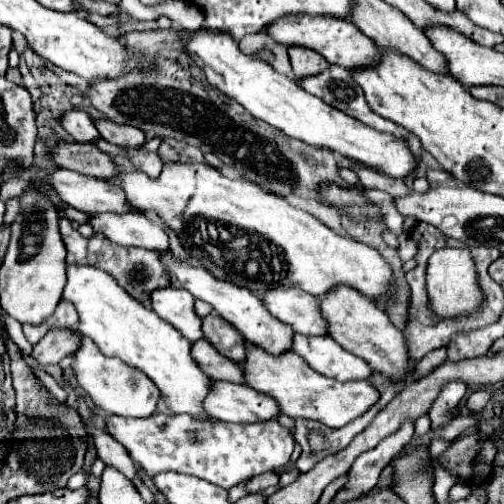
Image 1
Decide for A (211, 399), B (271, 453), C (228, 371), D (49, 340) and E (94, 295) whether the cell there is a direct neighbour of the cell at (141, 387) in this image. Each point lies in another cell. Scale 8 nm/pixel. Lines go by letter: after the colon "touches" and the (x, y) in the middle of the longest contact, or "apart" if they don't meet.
A: apart
B: touches (132, 416)
C: apart
D: touches (77, 343)
E: touches (121, 360)

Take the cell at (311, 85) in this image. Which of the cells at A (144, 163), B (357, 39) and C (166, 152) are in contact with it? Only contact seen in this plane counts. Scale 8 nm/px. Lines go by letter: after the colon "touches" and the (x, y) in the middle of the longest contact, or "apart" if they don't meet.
A: apart
B: touches (341, 65)
C: apart

